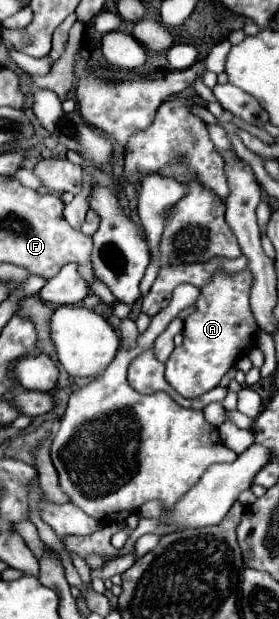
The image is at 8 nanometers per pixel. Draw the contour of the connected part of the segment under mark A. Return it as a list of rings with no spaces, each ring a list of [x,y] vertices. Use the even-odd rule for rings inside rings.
[[[248,270],[234,276],[216,272],[214,280],[202,288],[196,312],[184,322],[184,344],[174,350],[166,362],[166,380],[184,398],[198,398],[216,388],[242,352],[246,354],[252,346],[256,338],[256,320],[250,310],[250,284],[252,276]]]

